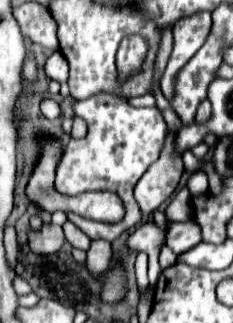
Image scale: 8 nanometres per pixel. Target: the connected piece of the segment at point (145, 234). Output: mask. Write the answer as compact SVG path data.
M146 221L128 237L128 247L148 253L148 281L154 287L158 275L162 273L162 267L158 263L158 255L162 249L162 227L154 221Z

